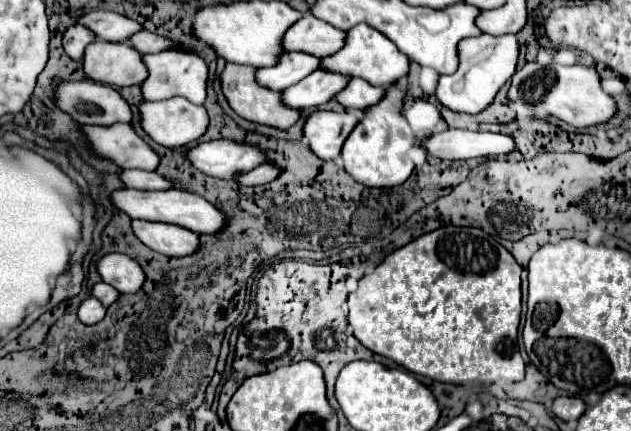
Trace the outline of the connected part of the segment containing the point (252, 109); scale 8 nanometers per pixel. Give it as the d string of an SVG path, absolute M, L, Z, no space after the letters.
M226 64L224 74L222 74L222 90L224 96L228 98L230 106L236 110L236 114L240 114L242 118L266 124L266 126L274 126L274 128L290 128L298 118L300 118L300 110L288 108L282 102L282 92L278 90L270 90L258 84L256 80L256 68L254 66L240 66L240 64Z

